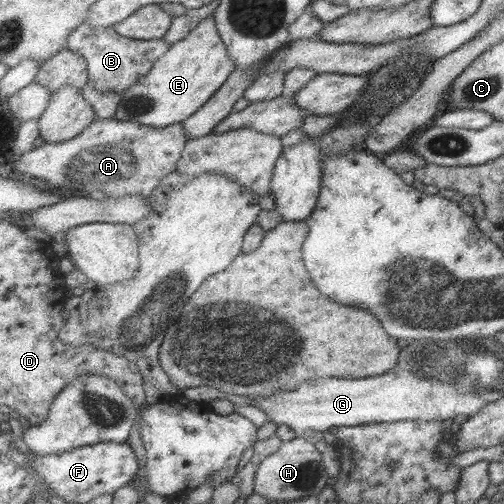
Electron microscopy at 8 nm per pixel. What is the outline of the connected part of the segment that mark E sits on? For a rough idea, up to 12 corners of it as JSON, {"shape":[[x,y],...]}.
{"shape":[[212,16],[165,52],[112,118],[164,128],[233,72]]}

